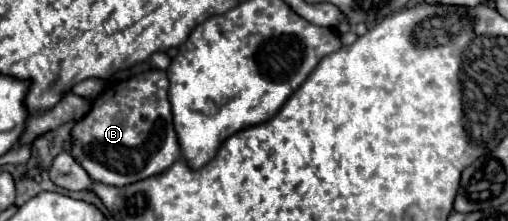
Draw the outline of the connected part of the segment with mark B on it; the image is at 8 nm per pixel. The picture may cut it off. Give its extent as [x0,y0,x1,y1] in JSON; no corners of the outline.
[71,70,181,186]

